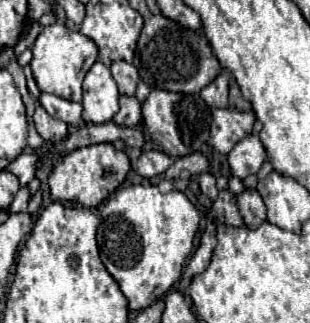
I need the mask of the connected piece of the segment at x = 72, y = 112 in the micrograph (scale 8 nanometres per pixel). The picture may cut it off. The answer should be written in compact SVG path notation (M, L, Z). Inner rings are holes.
M41 93L39 95L39 103L45 107L45 111L69 125L77 125L81 123L81 103L75 103L75 101L67 101L63 97L57 97L57 95L51 95L51 93Z

